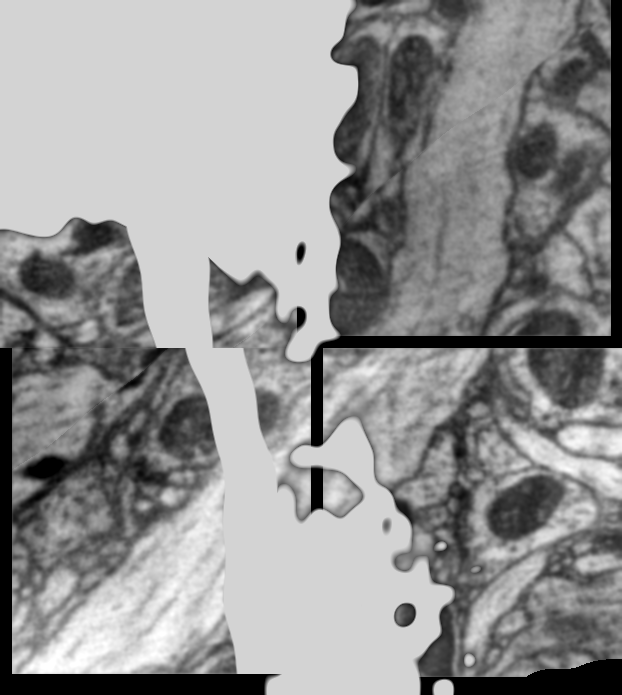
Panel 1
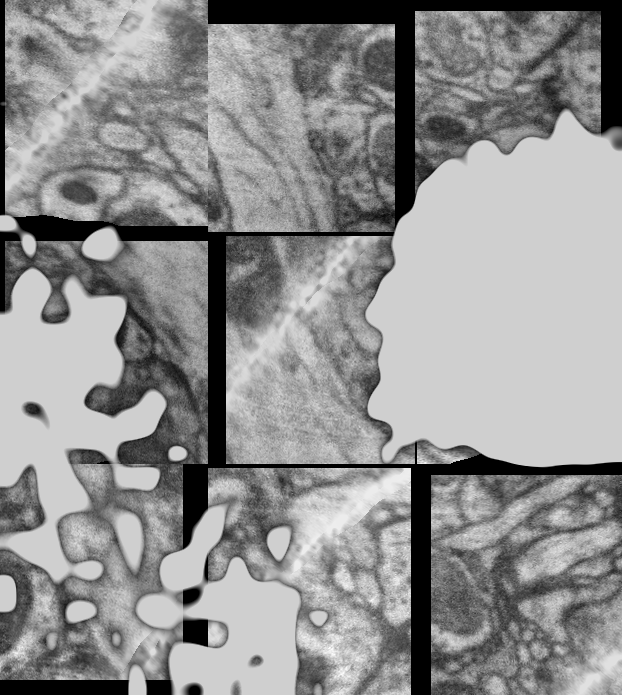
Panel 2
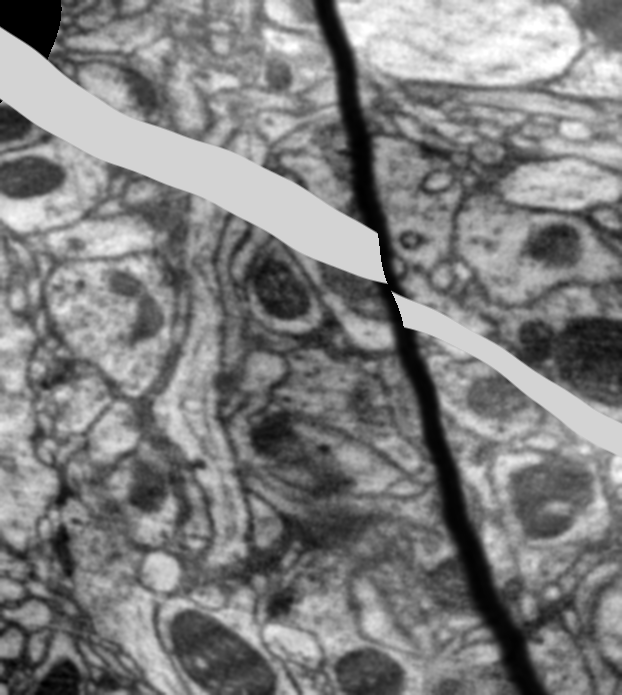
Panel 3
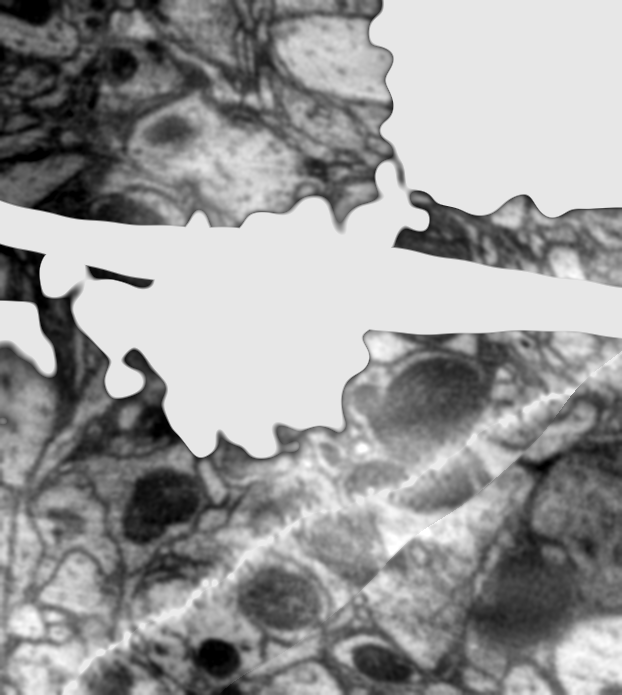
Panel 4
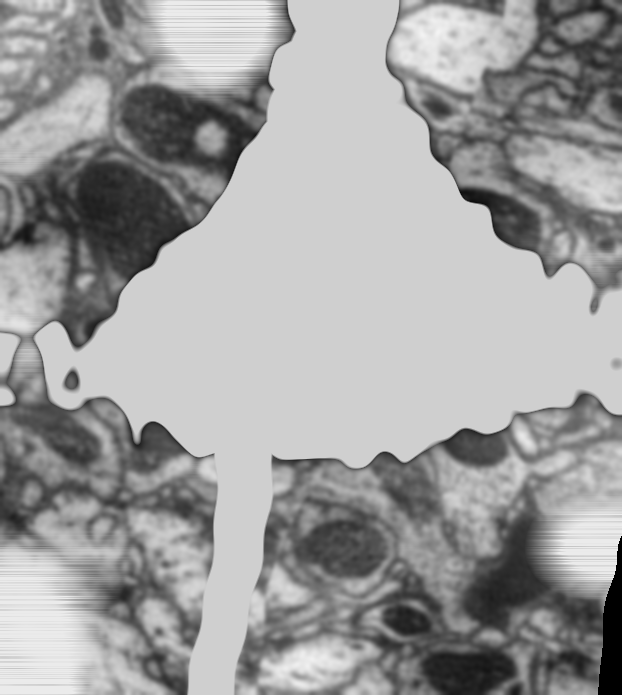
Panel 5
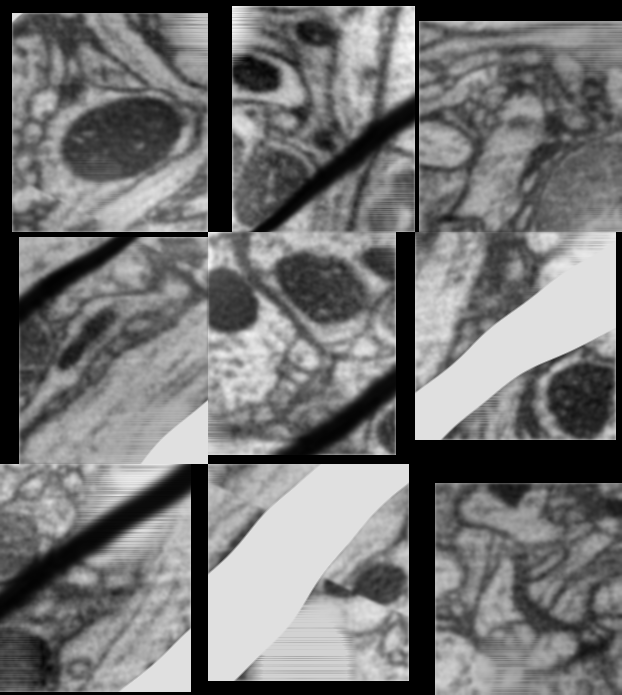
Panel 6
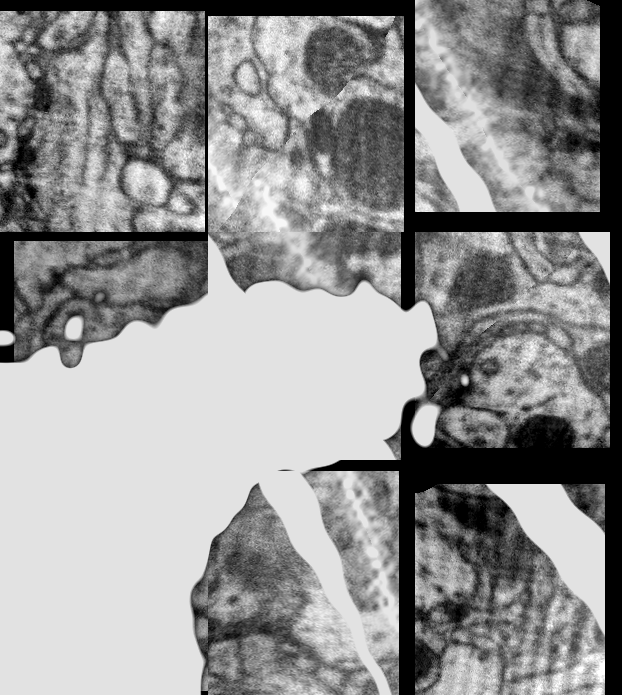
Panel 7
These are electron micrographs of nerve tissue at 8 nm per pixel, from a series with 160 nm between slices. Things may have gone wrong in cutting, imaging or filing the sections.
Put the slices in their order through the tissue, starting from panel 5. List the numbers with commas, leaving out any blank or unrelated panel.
5, 4, 7, 3, 6, 1, 2

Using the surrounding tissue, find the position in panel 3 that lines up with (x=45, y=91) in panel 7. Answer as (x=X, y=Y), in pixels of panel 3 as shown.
(x=64, y=483)

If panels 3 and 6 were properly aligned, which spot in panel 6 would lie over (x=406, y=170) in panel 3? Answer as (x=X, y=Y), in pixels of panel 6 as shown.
(x=517, y=111)

